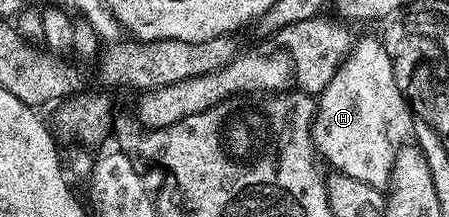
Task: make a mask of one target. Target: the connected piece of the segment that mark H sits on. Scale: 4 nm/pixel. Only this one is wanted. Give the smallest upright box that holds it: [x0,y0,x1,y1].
[312,36,414,189]

